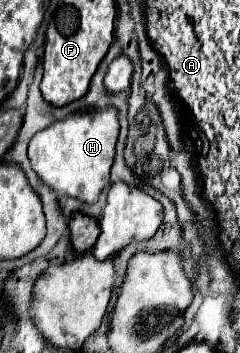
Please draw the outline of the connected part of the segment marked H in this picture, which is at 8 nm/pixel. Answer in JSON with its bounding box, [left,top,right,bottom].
[29,106,119,204]

